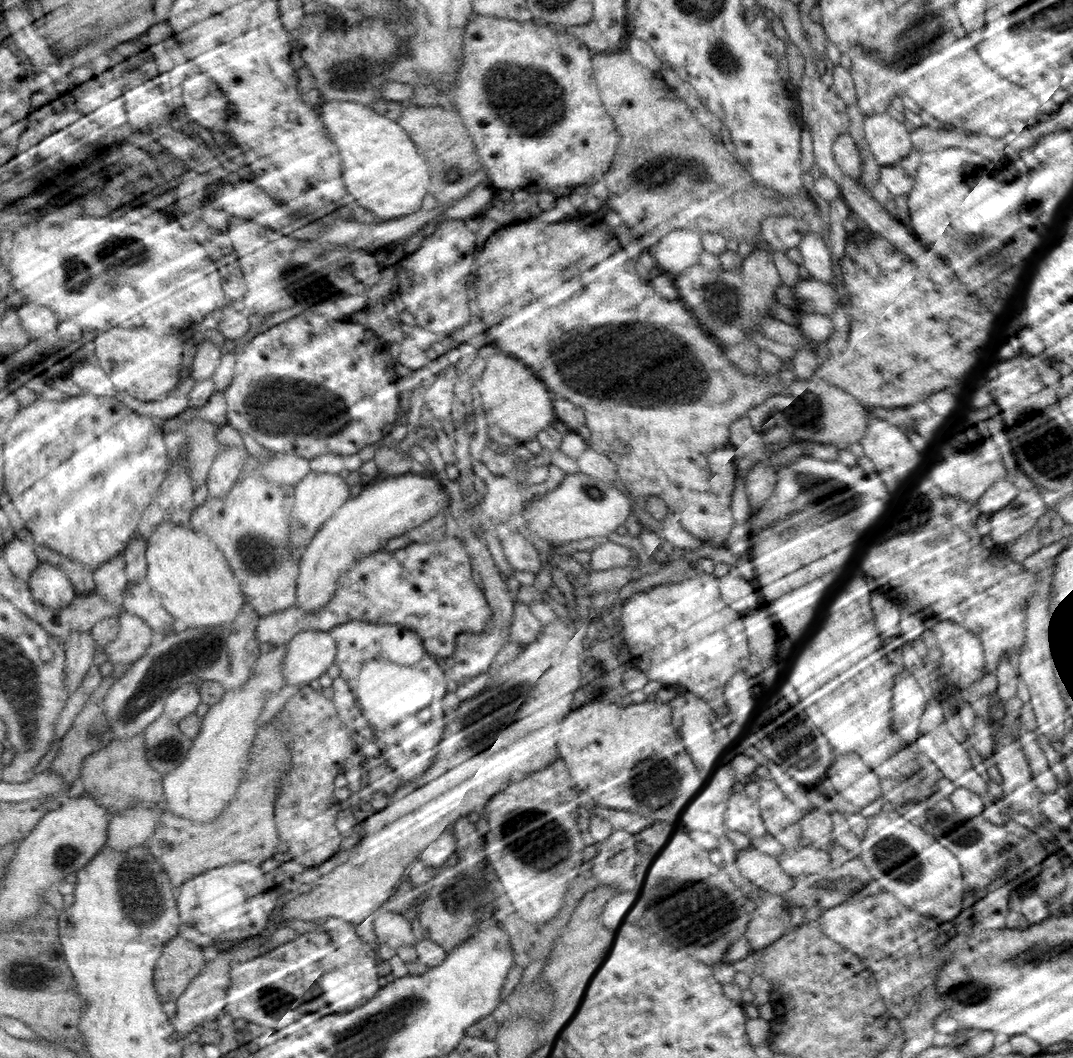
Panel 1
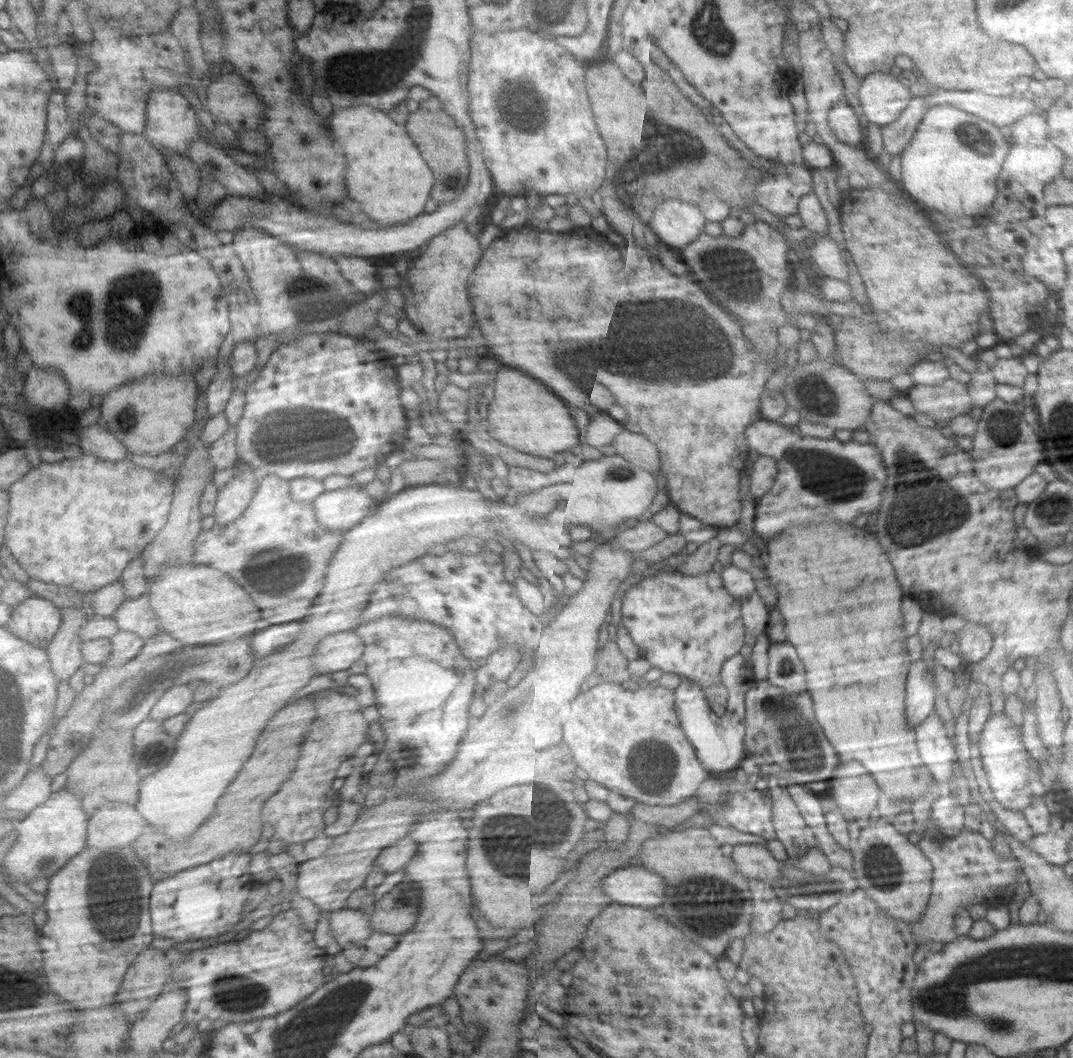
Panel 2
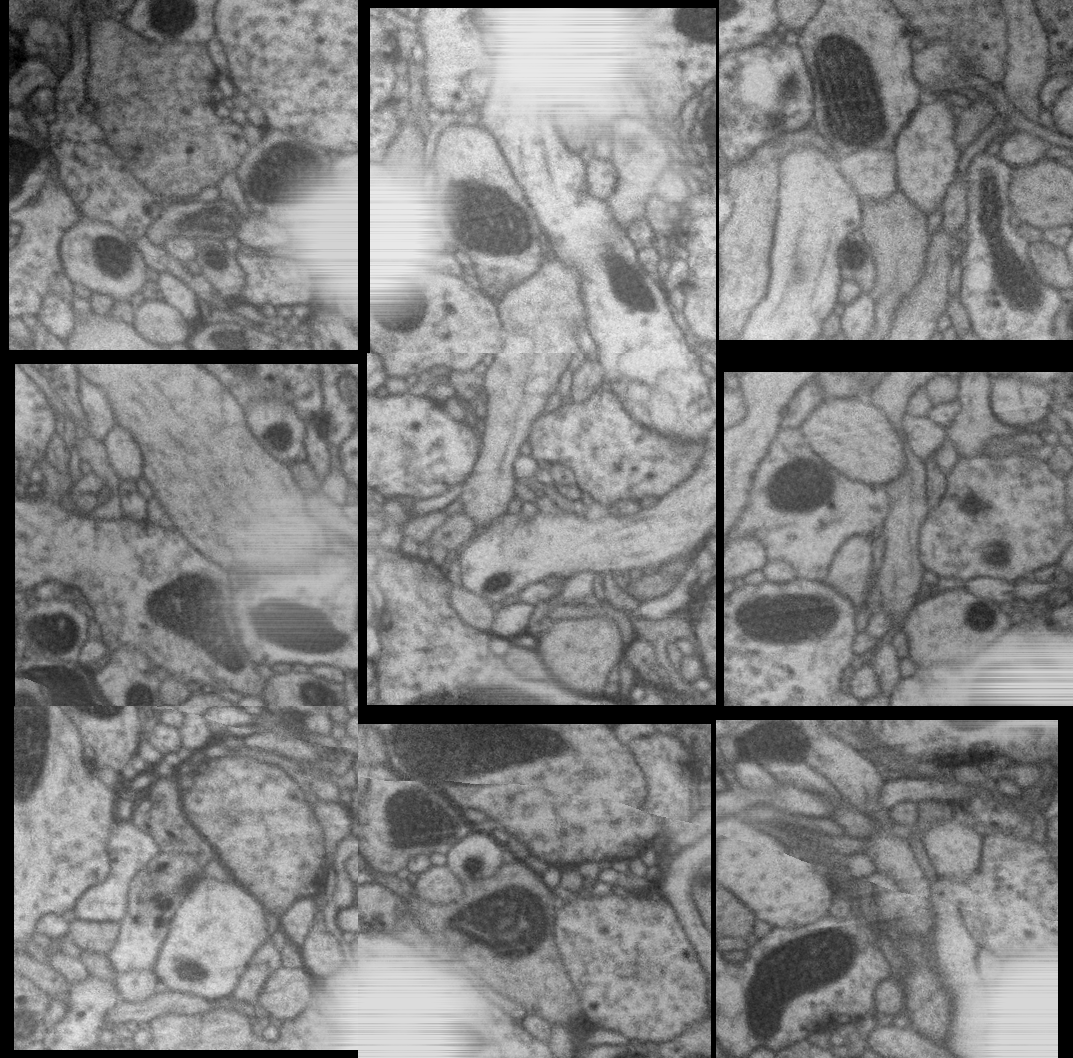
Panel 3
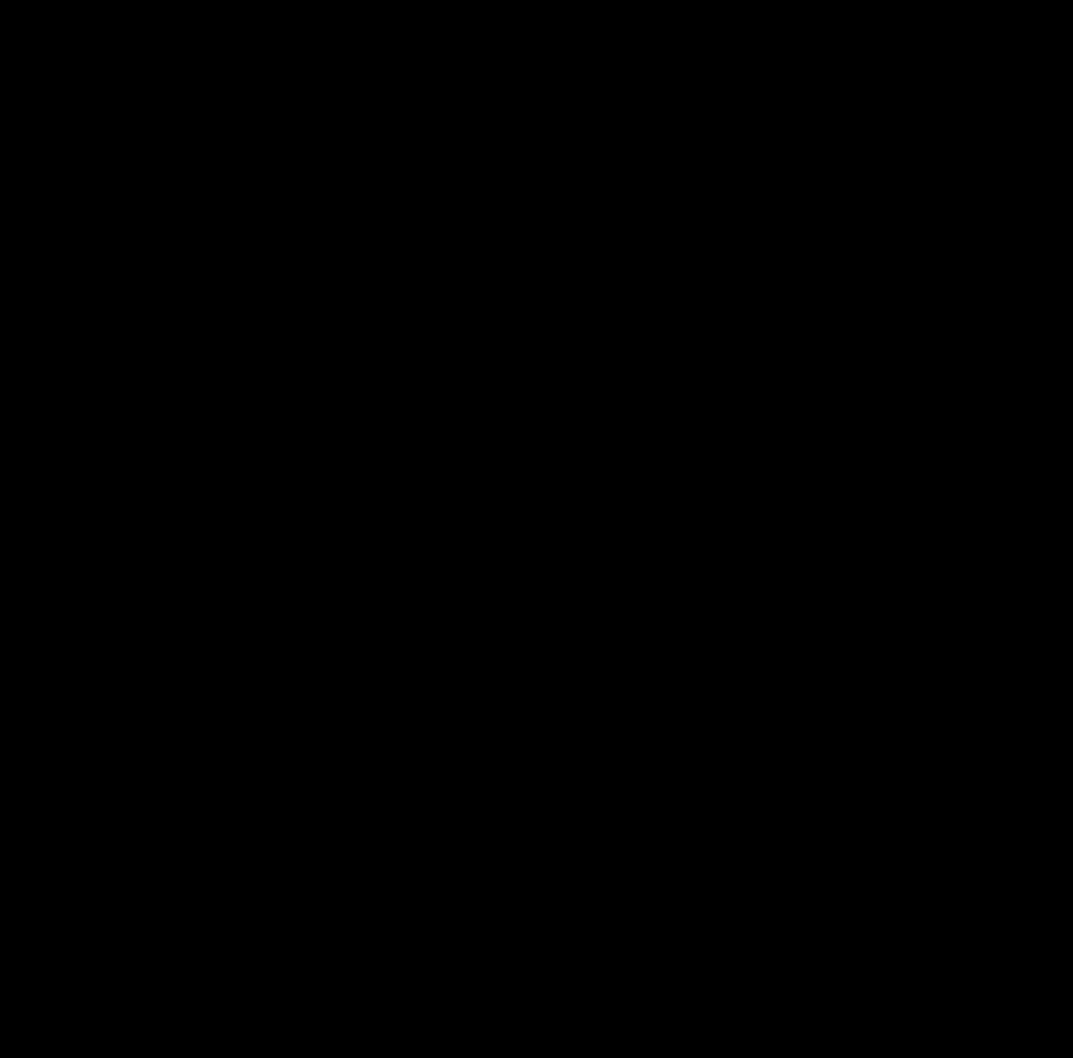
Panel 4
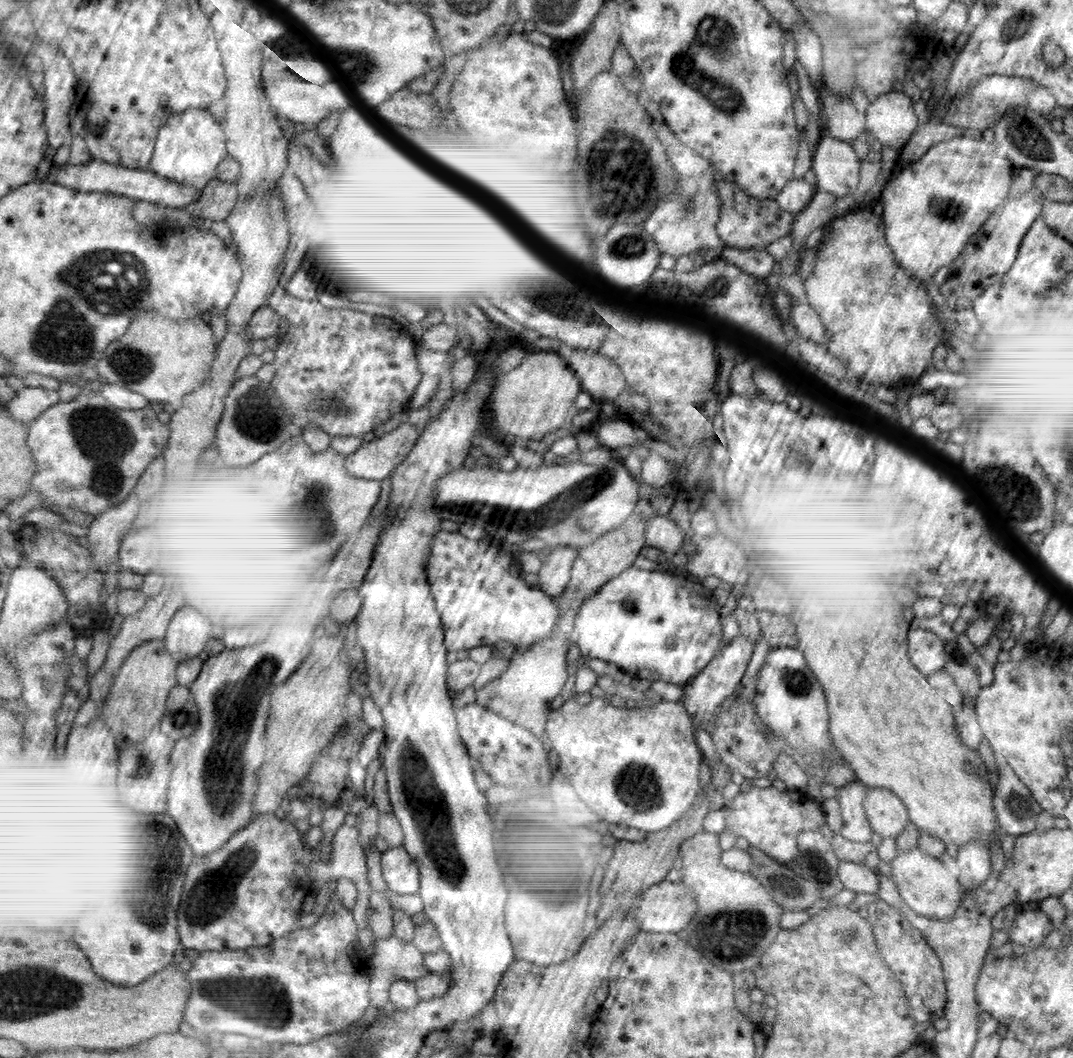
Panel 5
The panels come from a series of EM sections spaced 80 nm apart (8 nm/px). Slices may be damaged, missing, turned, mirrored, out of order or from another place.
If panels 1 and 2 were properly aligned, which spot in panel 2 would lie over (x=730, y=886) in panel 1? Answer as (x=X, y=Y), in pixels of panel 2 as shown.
(x=734, y=881)

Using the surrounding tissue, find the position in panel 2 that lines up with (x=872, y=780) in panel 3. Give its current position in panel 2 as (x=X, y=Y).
(x=236, y=233)

